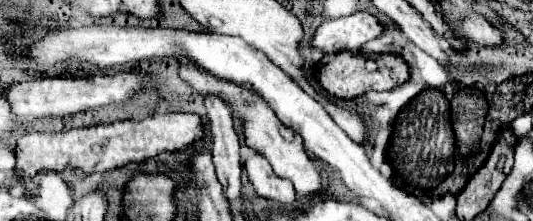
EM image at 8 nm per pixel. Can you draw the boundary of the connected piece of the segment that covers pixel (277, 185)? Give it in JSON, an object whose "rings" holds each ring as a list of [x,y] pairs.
{"rings":[[[254,155],[254,159],[244,159],[244,165],[246,165],[248,177],[260,197],[276,201],[280,205],[294,203],[294,199],[296,199],[294,185],[290,185],[290,181],[274,175],[270,163],[266,163],[266,159],[262,155]]]}

